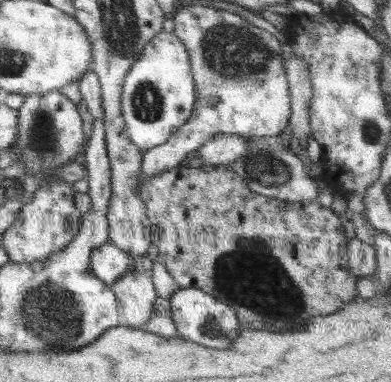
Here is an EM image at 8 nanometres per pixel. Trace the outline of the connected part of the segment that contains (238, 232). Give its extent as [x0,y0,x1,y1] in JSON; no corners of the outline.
[137,164,357,332]

